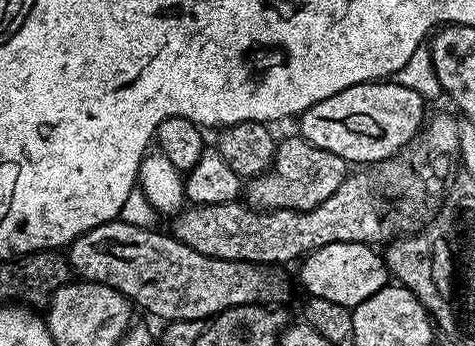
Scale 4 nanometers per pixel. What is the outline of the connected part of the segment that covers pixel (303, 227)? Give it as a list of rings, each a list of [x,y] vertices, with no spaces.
[[[439,114],[435,119],[428,121],[424,125],[421,133],[416,137],[415,141],[411,143],[410,147],[398,154],[394,154],[391,158],[386,158],[384,162],[373,162],[364,165],[356,172],[348,173],[347,179],[341,184],[341,188],[337,188],[337,192],[333,192],[333,196],[329,196],[329,200],[325,200],[325,204],[317,204],[317,208],[312,210],[297,211],[297,210],[269,210],[266,208],[254,208],[250,210],[247,206],[242,206],[242,201],[236,200],[233,202],[226,202],[225,204],[209,204],[208,206],[196,206],[194,204],[188,205],[186,208],[179,210],[174,215],[175,230],[173,229],[173,237],[178,242],[184,242],[189,248],[193,248],[197,252],[201,252],[205,256],[213,256],[221,260],[233,260],[234,262],[254,262],[256,264],[279,264],[275,262],[291,262],[302,259],[304,256],[311,253],[312,250],[317,250],[323,245],[337,244],[339,241],[345,242],[363,242],[368,244],[382,244],[390,243],[396,238],[410,236],[412,234],[420,233],[430,223],[431,219],[439,213],[443,202],[443,182],[447,182],[451,178],[451,173],[457,170],[457,159],[459,157],[459,124],[453,117],[450,118],[447,114]]]

